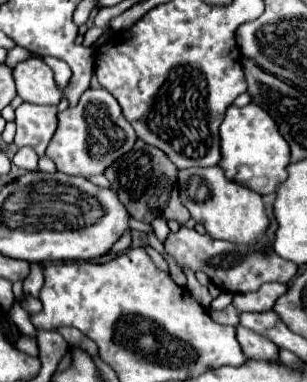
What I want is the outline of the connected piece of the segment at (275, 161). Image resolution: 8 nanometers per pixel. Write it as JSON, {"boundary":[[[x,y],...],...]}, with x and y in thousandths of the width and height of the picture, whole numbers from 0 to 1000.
{"boundary":[[[811,272],[792,283],[746,277],[733,293],[726,325],[713,335],[720,351],[720,440],[733,461],[759,476],[798,482],[850,513],[889,508],[935,471],[935,429],[941,429],[941,377],[909,346],[902,319],[844,277]]]}

